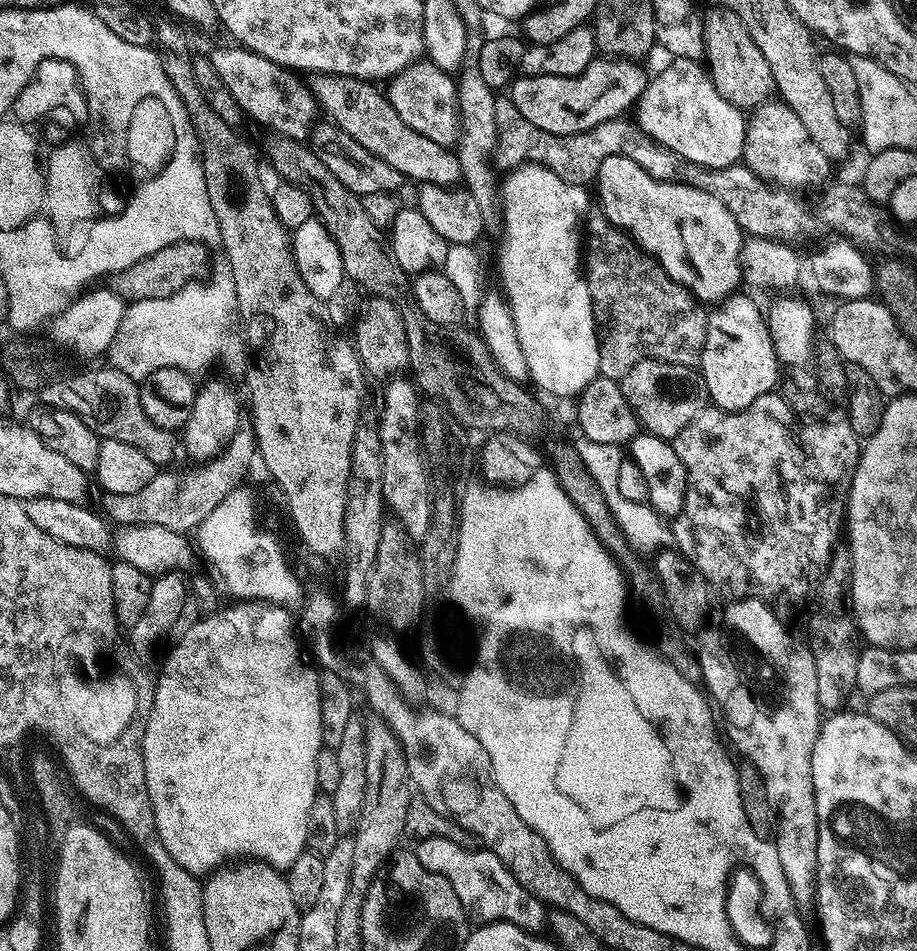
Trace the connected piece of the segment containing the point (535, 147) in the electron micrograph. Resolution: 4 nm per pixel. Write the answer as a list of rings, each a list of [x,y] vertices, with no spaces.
[[[500,98],[496,101],[494,163],[497,169],[511,170],[525,165],[540,165],[546,170],[552,170],[558,178],[570,185],[584,186],[595,181],[598,166],[611,156],[630,158],[630,162],[636,162],[655,180],[670,180],[694,186],[710,194],[718,202],[722,202],[722,206],[726,206],[730,214],[734,214],[734,222],[738,222],[740,229],[748,236],[780,237],[786,240],[804,224],[806,208],[791,193],[793,191],[773,186],[745,168],[743,163],[731,164],[725,168],[703,168],[674,154],[666,146],[647,136],[639,124],[628,118],[607,120],[590,130],[569,136],[546,134],[546,130],[538,130],[538,126],[526,122],[526,118],[522,118],[522,114],[514,110],[511,99]]]

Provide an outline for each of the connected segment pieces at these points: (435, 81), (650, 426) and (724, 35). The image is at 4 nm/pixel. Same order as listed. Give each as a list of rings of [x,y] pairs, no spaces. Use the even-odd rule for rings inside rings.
[[[417,62],[402,69],[386,84],[389,102],[398,110],[398,118],[418,134],[445,146],[457,143],[460,135],[460,106],[456,103],[457,81],[430,62]]]
[[[643,360],[642,362],[635,363],[634,366],[630,368],[626,372],[626,374],[623,376],[623,378],[619,381],[619,385],[621,388],[621,393],[623,394],[629,408],[632,410],[632,415],[635,418],[635,421],[640,425],[642,424],[643,428],[641,428],[647,435],[654,436],[654,437],[660,437],[663,440],[671,441],[672,438],[676,437],[678,433],[681,432],[693,419],[693,417],[696,416],[697,412],[700,408],[700,402],[698,402],[696,398],[696,388],[694,386],[694,382],[692,380],[693,373],[684,367],[678,367],[674,366],[670,363],[662,363],[658,362],[657,360]]]
[[[714,4],[700,18],[700,25],[706,71],[718,94],[739,108],[751,108],[763,103],[769,97],[770,89],[773,89],[773,76],[766,58],[762,57],[762,52],[754,45],[738,16],[729,8]]]

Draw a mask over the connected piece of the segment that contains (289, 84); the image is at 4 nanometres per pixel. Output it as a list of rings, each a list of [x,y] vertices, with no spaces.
[[[243,46],[231,47],[214,49],[210,59],[218,78],[230,90],[234,102],[238,102],[241,113],[268,132],[307,141],[318,120],[318,105],[311,87],[305,81],[303,84],[295,71],[270,62],[270,58],[262,58],[262,54],[254,54]]]

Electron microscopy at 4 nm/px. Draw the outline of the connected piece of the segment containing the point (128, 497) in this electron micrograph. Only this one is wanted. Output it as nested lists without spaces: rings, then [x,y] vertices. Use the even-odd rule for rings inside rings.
[[[241,428],[234,434],[227,447],[211,461],[201,464],[192,464],[190,468],[172,470],[166,468],[157,471],[154,478],[141,490],[133,494],[103,493],[103,515],[117,527],[132,525],[164,526],[171,532],[181,534],[193,531],[205,520],[206,516],[228,496],[231,490],[241,485],[246,476],[254,473],[254,478],[262,482],[269,477],[266,466],[260,460],[260,451],[257,450],[256,436],[251,429]]]

